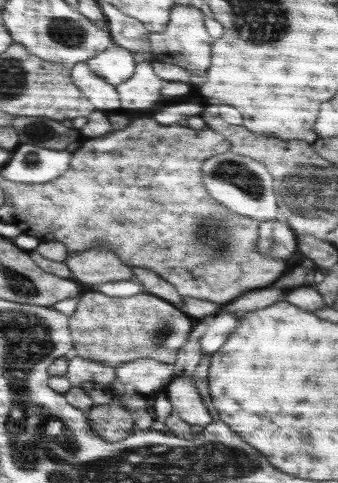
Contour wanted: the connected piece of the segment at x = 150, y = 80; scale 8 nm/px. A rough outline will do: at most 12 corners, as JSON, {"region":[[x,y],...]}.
{"region":[[136,62],[116,86],[121,109],[147,111],[161,101],[163,79]]}

